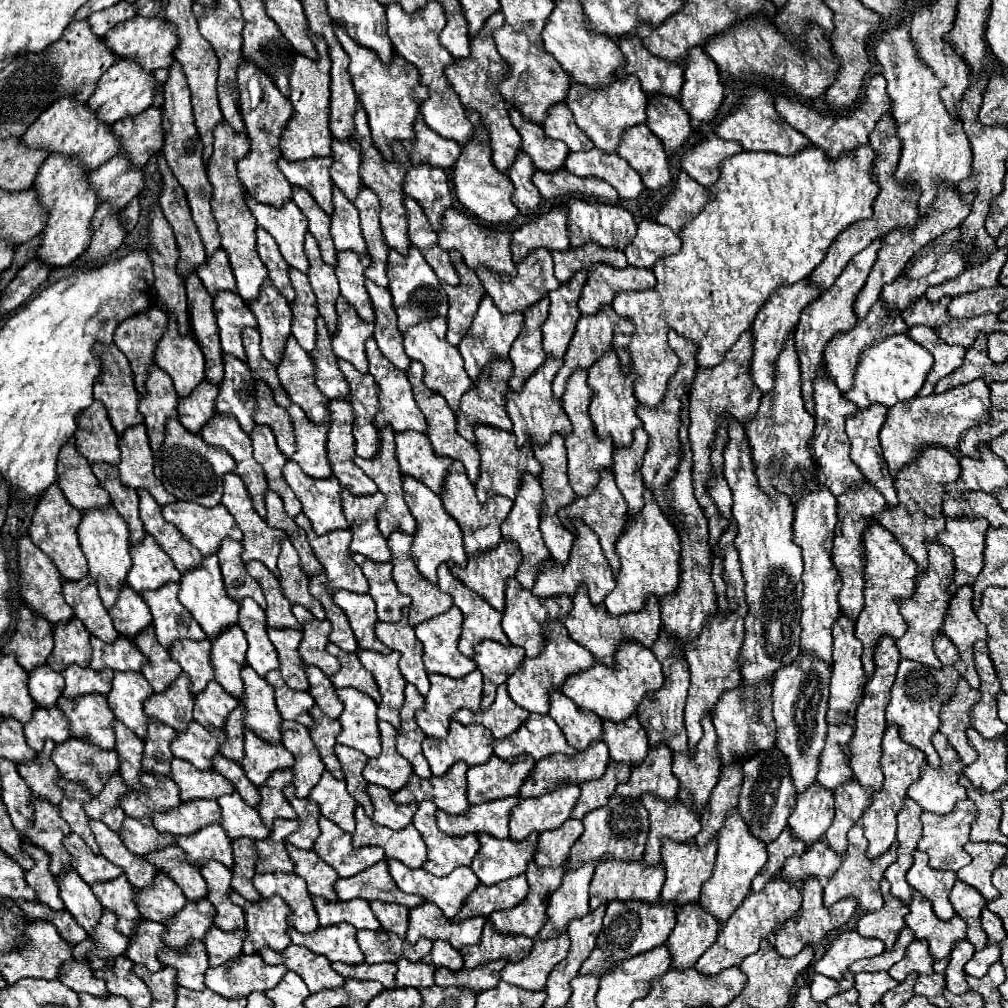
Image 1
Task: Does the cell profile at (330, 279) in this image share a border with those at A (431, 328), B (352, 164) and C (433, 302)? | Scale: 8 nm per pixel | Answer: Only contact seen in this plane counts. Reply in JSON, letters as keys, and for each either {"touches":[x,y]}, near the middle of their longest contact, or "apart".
{"A":"apart","B":"apart","C":"apart"}

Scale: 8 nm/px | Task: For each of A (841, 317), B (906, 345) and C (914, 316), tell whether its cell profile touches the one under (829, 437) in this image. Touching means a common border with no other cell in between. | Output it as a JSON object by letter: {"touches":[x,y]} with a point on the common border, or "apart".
{"A":{"touches":[813,388]},"B":{"touches":[849,400]},"C":"apart"}

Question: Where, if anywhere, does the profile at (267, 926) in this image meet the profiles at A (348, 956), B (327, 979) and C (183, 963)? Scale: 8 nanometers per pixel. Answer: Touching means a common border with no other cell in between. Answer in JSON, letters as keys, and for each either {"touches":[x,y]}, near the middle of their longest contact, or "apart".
{"A":{"touches":[288,934]},"B":{"touches":[275,950]},"C":"apart"}

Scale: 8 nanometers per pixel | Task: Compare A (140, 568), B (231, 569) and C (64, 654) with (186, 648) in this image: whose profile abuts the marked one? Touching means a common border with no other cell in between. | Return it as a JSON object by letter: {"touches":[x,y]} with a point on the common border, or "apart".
{"A":"apart","B":"apart","C":"apart"}

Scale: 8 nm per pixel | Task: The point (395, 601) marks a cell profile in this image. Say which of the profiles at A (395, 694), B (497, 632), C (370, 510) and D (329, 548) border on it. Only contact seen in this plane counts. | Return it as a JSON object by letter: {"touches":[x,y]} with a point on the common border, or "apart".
{"A":"apart","B":"apart","C":{"touches":[370,559]},"D":{"touches":[361,570]}}

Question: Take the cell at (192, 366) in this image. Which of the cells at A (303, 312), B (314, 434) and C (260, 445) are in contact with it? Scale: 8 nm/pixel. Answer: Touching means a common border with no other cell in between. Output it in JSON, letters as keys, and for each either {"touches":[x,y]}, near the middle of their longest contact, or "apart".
{"A":"apart","B":"apart","C":"apart"}

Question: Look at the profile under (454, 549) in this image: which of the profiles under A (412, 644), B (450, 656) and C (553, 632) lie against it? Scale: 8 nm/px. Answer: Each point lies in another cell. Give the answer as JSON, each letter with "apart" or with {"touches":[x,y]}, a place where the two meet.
{"A":"apart","B":"apart","C":"apart"}

